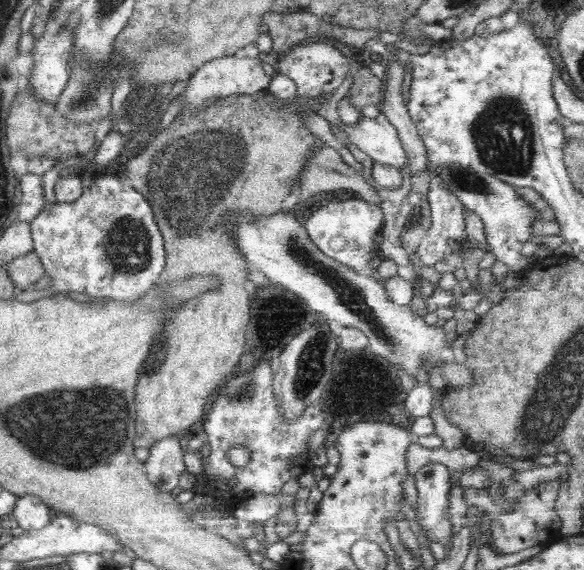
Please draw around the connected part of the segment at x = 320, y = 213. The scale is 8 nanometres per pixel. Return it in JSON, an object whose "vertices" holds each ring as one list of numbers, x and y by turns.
{"vertices":[[346,199,346,201,333,200,327,205,320,206,312,212,303,225,306,228,308,239,312,240,312,243,324,255,340,262,347,268,352,268,354,272,361,276,380,282,393,302,410,305,414,283,406,281,398,275,386,279,378,271,379,263,382,262,383,258,380,255,379,245,384,222,383,209,379,204,366,202,364,199]]}

